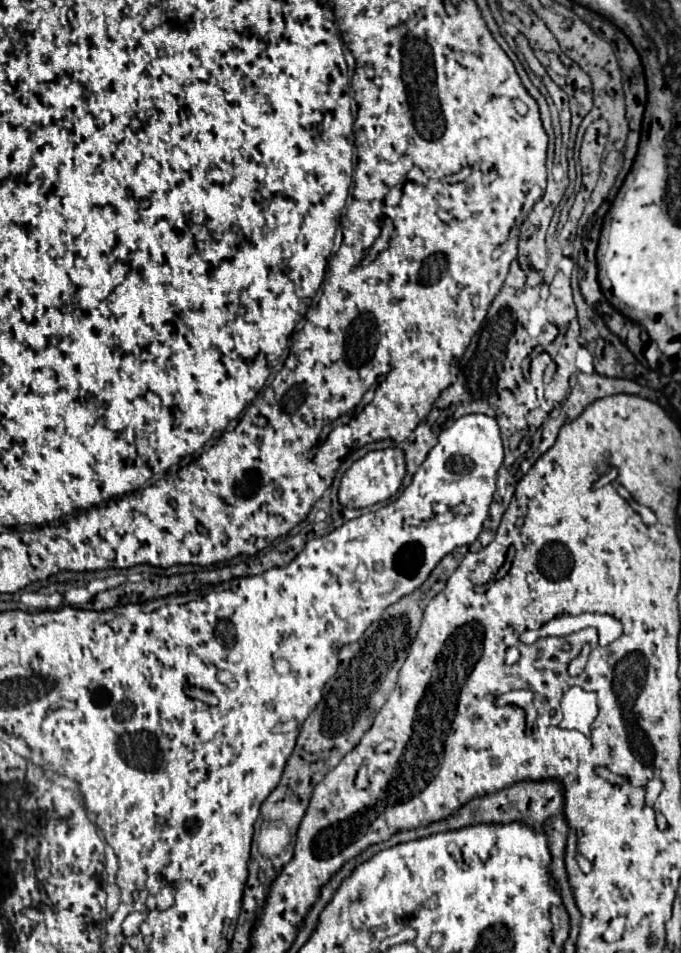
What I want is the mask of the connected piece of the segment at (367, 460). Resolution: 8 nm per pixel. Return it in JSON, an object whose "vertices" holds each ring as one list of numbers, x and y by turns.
{"vertices":[[385,448,385,450,373,450,361,460,357,460,343,476,341,488,339,488,339,502,347,508,367,508,379,502,389,500,397,494,401,488,405,476,405,456,399,448]]}

